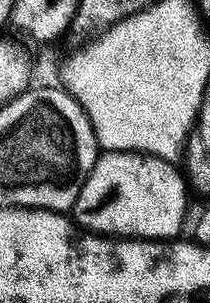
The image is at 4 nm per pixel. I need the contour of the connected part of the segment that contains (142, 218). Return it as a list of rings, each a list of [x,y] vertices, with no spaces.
[[[107,151],[99,154],[96,165],[90,171],[90,175],[84,181],[80,193],[76,197],[72,208],[72,218],[79,228],[85,229],[91,233],[97,233],[107,237],[125,237],[128,239],[164,239],[173,240],[174,235],[182,227],[182,222],[186,219],[186,191],[188,192],[187,182],[181,170],[174,168],[175,164],[169,159],[160,159],[157,155],[147,155],[140,151]]]

